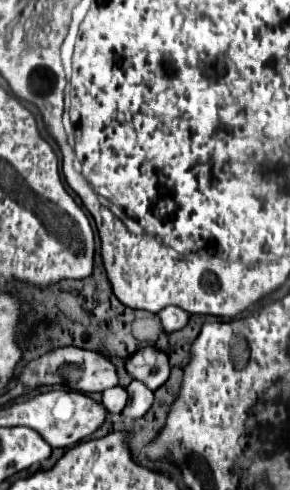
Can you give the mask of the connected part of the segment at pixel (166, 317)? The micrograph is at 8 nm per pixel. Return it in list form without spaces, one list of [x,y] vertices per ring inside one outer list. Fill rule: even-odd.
[[[165,307],[157,315],[159,315],[161,325],[167,333],[173,333],[175,329],[181,329],[183,323],[187,323],[187,319],[189,319],[189,313],[179,309],[179,307]]]

